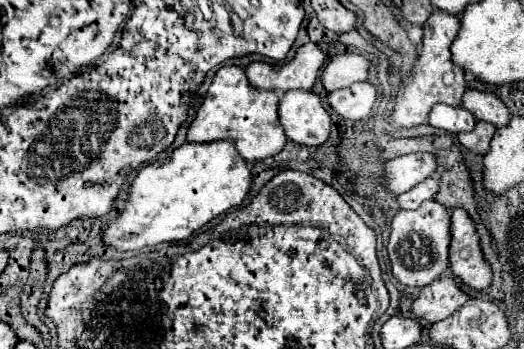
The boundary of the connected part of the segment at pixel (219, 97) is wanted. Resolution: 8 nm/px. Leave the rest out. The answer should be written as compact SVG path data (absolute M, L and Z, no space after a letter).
M232 65L222 67L212 85L198 107L194 121L188 127L186 143L210 143L210 141L232 141L236 151L246 163L258 163L266 157L272 157L282 151L286 145L284 129L278 123L278 95L276 93L260 93L244 81L244 67Z

